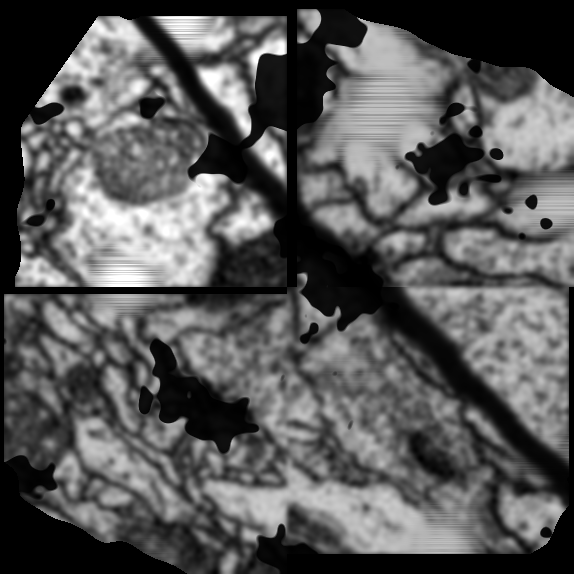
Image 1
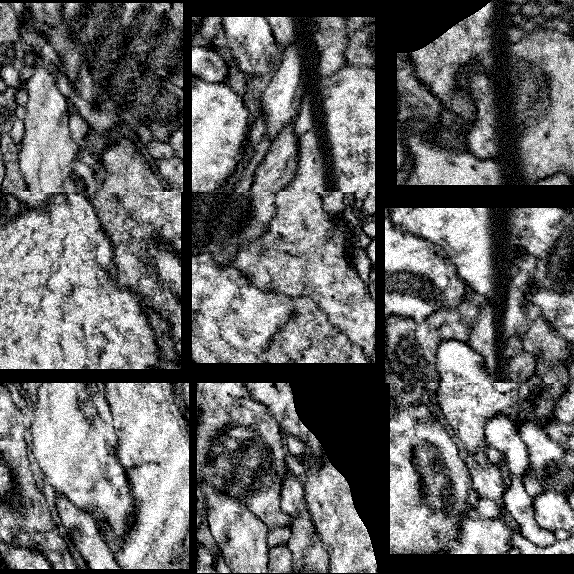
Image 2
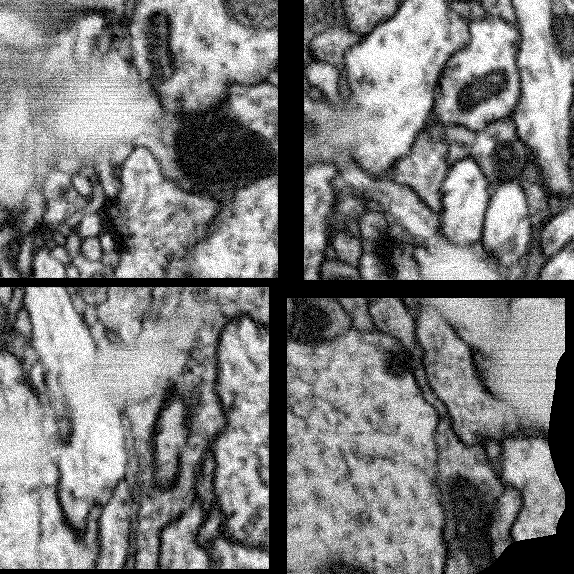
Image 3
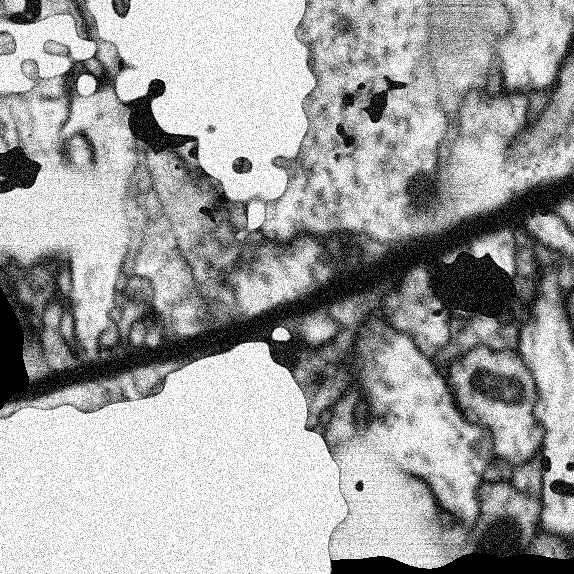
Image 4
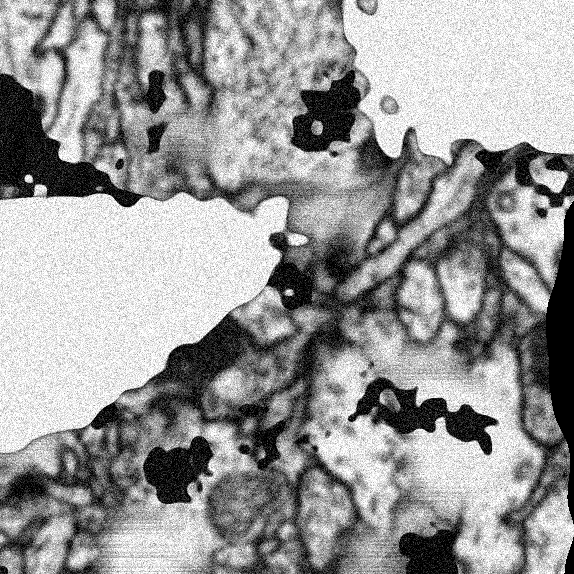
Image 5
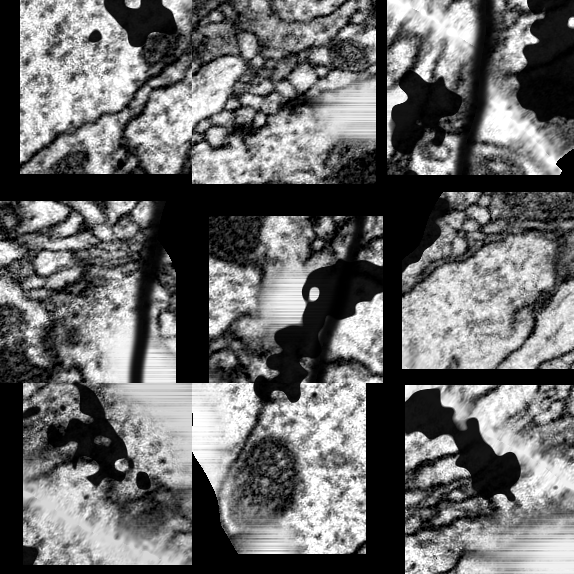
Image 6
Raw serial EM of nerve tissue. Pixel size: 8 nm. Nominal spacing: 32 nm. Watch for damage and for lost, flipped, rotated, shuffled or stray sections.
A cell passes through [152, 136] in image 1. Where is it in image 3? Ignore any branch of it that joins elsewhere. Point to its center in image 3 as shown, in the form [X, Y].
[219, 18]

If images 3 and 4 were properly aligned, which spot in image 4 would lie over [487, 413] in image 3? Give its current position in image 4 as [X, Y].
[498, 117]

